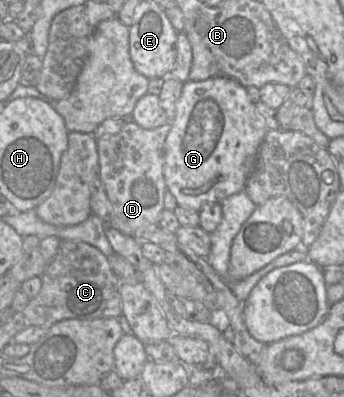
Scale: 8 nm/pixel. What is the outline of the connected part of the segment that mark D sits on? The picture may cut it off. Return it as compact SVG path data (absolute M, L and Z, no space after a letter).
M128 121L121 131L97 141L99 156L98 176L111 203L108 226L139 241L148 227L159 225L167 191L164 179L165 140L171 124L148 130Z

